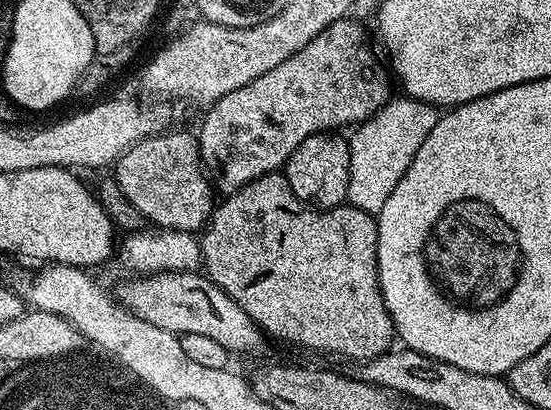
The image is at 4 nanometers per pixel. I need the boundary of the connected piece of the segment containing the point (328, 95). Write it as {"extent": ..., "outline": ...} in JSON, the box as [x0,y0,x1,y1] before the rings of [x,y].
{"extent":[195,18,391,194],"outline":[[[352,18],[336,20],[327,26],[327,30],[307,42],[299,54],[291,54],[287,62],[279,62],[275,70],[259,74],[259,78],[247,82],[247,86],[239,86],[239,90],[231,90],[231,94],[223,94],[223,98],[208,105],[206,112],[209,113],[202,118],[201,129],[196,129],[195,139],[209,183],[221,194],[237,192],[255,178],[284,169],[289,155],[307,138],[319,132],[345,130],[341,128],[362,124],[377,113],[391,99],[391,76],[384,63],[369,64],[372,60],[360,26]]]}

